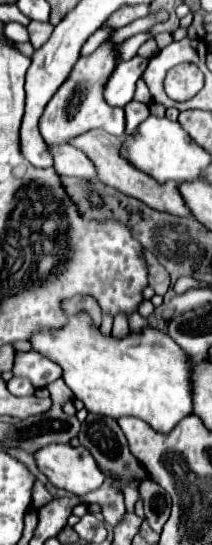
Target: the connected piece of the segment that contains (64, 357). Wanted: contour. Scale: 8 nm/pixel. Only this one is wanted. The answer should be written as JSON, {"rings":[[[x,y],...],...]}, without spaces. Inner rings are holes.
{"rings":[[[77,315],[69,319],[69,325],[65,325],[65,329],[41,331],[37,333],[37,337],[33,337],[31,343],[35,351],[47,355],[51,361],[61,365],[63,381],[73,391],[75,399],[81,399],[85,403],[85,409],[89,413],[101,413],[113,419],[119,419],[123,415],[133,415],[147,421],[159,433],[173,431],[181,419],[193,415],[191,377],[193,377],[195,361],[167,333],[149,327],[141,335],[131,333],[125,339],[113,339],[113,337],[103,337],[99,329],[91,325],[91,319],[87,315]]]}

